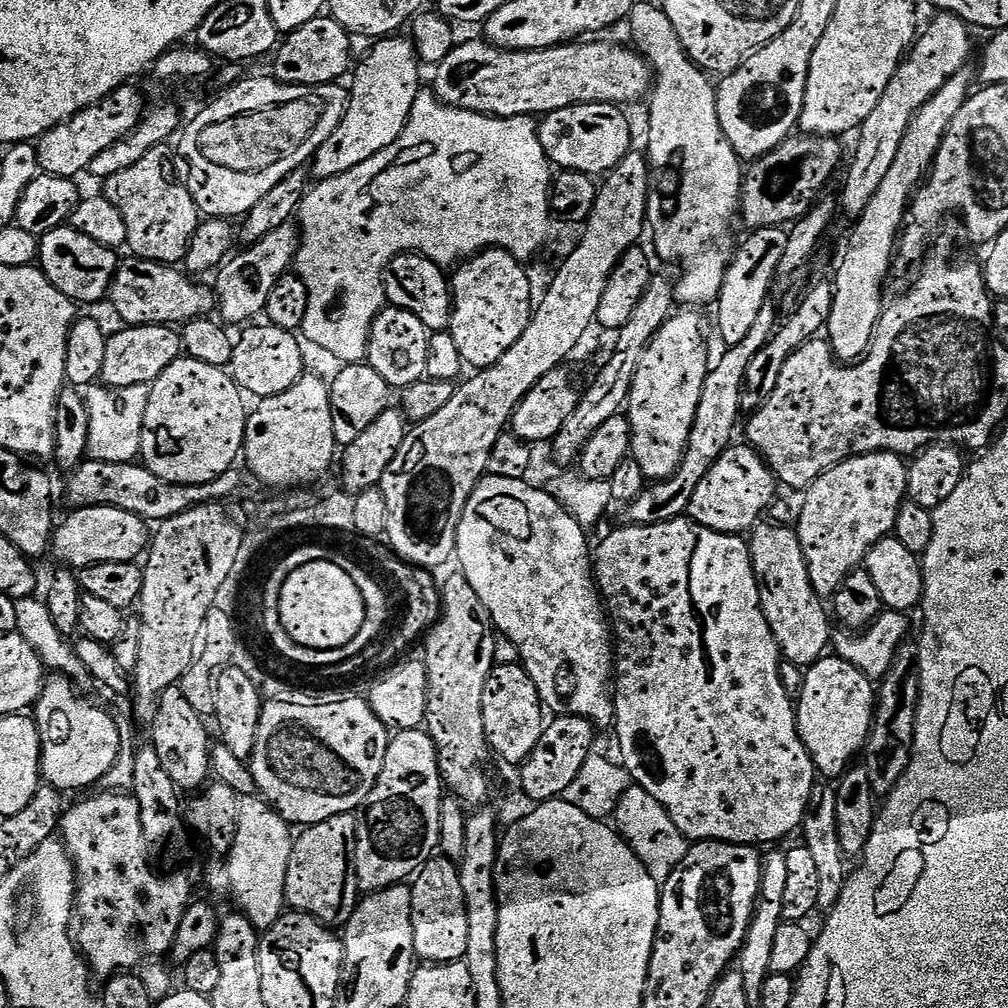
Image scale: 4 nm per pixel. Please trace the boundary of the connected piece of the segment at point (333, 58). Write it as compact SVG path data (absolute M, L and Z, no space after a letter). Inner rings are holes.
M331 14L316 16L310 22L306 22L306 26L298 26L298 30L287 33L279 41L271 57L271 75L284 84L298 86L318 86L343 81L343 76L349 75L354 64L352 40L350 33Z

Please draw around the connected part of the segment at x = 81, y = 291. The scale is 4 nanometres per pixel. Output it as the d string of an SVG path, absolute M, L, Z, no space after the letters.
M68 224L48 231L39 237L39 242L38 264L41 272L62 294L77 304L84 302L88 306L107 297L120 261L115 249L102 246L94 238L77 232Z

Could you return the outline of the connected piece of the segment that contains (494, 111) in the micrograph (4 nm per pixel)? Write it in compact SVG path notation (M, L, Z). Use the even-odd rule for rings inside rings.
M484 38L468 40L465 44L460 42L450 50L448 55L446 55L446 58L441 61L440 64L435 65L434 72L436 72L436 85L434 85L434 91L443 104L453 104L455 108L461 108L462 110L482 112L486 116L531 116L533 118L540 118L547 112L562 110L563 107L570 107L575 104L600 101L602 103L625 106L631 101L639 101L641 98L647 97L654 84L654 73L651 64L636 51L635 47L627 46L628 48L623 48L620 44L607 44L606 41L600 39L604 38L593 39L596 40L593 44L584 44L588 42L569 42L566 44L559 44L557 48L518 50L516 52L498 49L494 45L489 44Z

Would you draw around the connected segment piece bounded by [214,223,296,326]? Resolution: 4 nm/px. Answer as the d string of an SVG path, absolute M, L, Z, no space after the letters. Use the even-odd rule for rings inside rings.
M291 223L278 226L278 230L274 230L274 234L266 234L266 238L240 250L244 252L238 253L239 251L237 251L231 258L224 260L222 267L215 273L217 276L214 291L218 313L220 312L221 316L219 319L225 325L247 325L257 319L256 315L260 316L265 311L272 298L272 291L275 290L275 284L293 267L296 259L292 228Z

